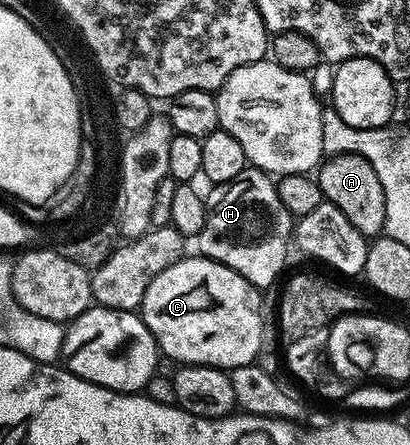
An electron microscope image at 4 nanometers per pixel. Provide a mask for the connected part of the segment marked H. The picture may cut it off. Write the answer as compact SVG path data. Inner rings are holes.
M247 166L230 183L220 183L209 188L205 196L206 219L204 229L196 236L203 256L228 265L259 289L273 288L274 278L286 267L286 254L292 251L292 232L295 216L284 209L280 201L277 182L257 167Z

